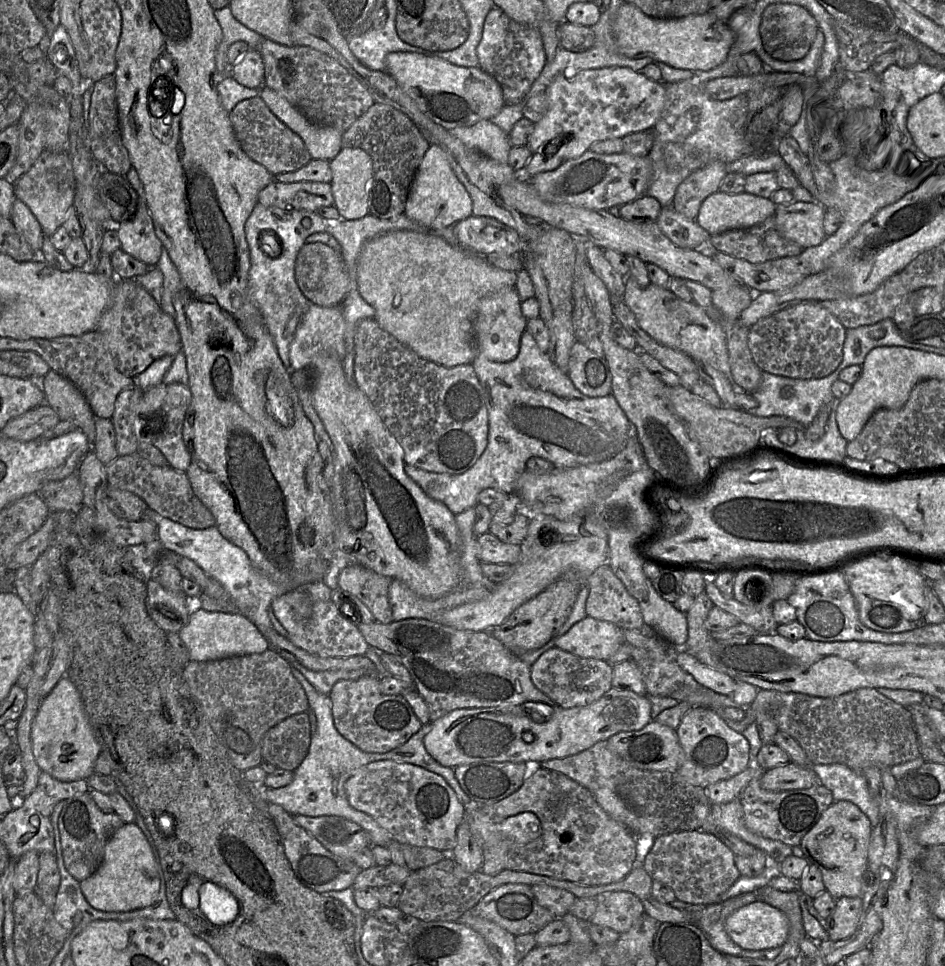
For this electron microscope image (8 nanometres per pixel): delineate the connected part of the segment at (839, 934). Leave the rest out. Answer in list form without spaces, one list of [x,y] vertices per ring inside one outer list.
[[[841,897],[837,899],[834,911],[826,918],[829,939],[839,941],[852,936],[860,924],[862,912],[862,898]]]

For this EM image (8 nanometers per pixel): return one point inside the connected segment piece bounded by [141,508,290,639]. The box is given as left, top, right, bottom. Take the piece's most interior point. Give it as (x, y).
(253, 593)

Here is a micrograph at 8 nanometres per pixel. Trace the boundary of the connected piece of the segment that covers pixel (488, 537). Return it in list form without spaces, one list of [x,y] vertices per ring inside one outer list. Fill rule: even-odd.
[[[487,532],[477,538],[478,558],[481,562],[515,566],[520,558],[520,546],[508,544]]]

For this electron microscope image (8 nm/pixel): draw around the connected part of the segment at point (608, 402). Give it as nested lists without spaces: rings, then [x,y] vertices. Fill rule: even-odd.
[[[526,329],[520,340],[520,349],[517,357],[514,360],[508,362],[493,362],[487,359],[482,355],[477,355],[474,361],[471,363],[473,369],[479,379],[480,385],[483,389],[483,394],[485,398],[485,403],[488,411],[488,444],[480,456],[480,458],[476,461],[476,463],[468,469],[466,472],[458,475],[451,475],[451,474],[442,474],[436,473],[435,479],[431,481],[437,483],[437,489],[434,489],[434,492],[428,487],[427,492],[425,490],[424,493],[439,502],[442,502],[447,508],[454,514],[457,515],[471,507],[474,507],[478,504],[478,494],[487,488],[492,488],[495,490],[502,491],[504,493],[515,493],[517,480],[519,476],[525,471],[526,469],[526,462],[531,457],[539,457],[551,462],[556,469],[567,469],[573,468],[580,465],[592,464],[592,463],[599,463],[605,460],[611,459],[614,455],[619,453],[626,445],[627,439],[632,433],[635,435],[635,427],[629,421],[626,414],[619,406],[617,400],[613,395],[608,395],[604,397],[589,397],[581,393],[572,383],[572,381],[568,378],[566,373],[561,371],[556,364],[554,364],[547,353],[542,352],[535,339],[533,338],[532,334]]]

